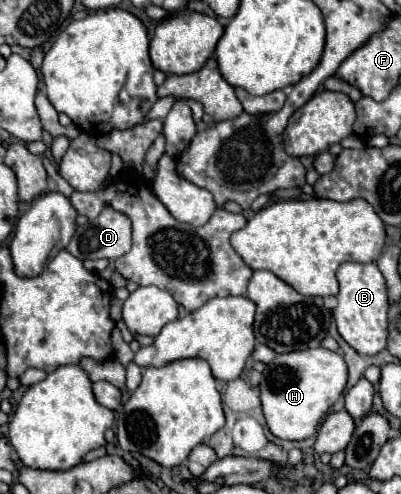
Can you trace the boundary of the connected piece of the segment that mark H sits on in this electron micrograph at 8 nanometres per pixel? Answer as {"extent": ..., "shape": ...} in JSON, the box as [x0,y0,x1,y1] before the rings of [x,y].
{"extent":[260,346,348,440],"shape":[[[322,346],[278,354],[262,372],[260,398],[262,412],[270,432],[282,440],[306,440],[316,434],[316,428],[342,396],[348,382],[348,366],[342,354]]]}

